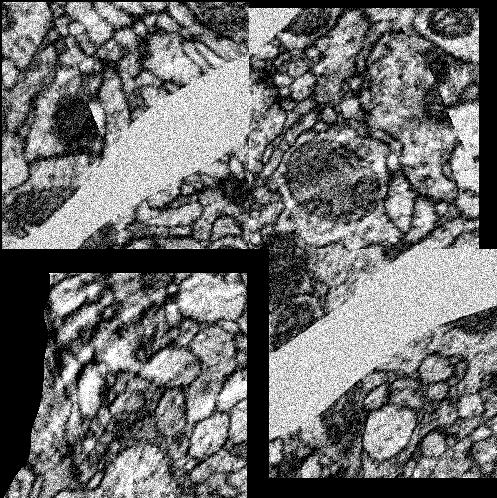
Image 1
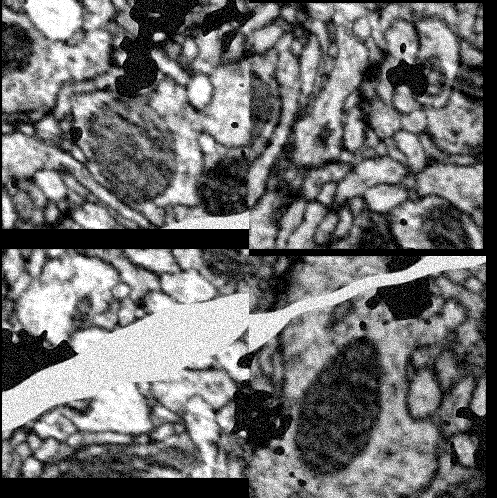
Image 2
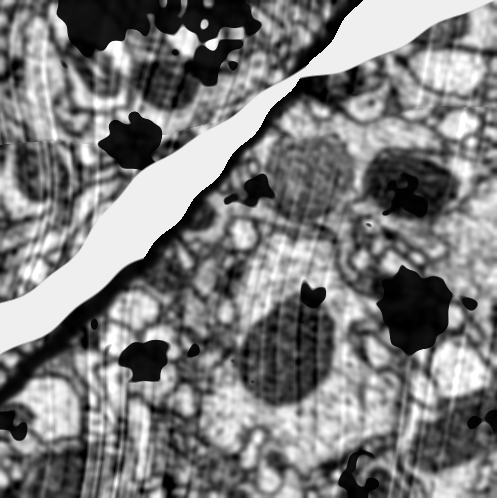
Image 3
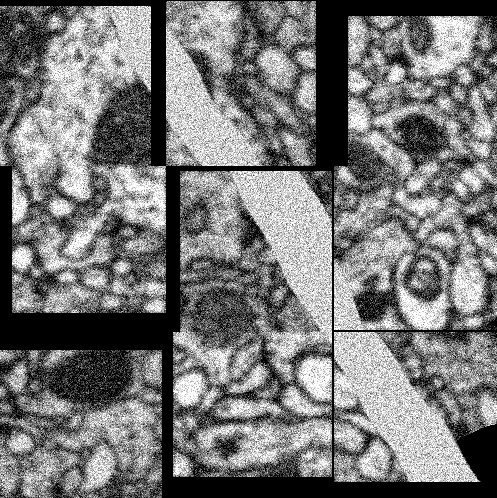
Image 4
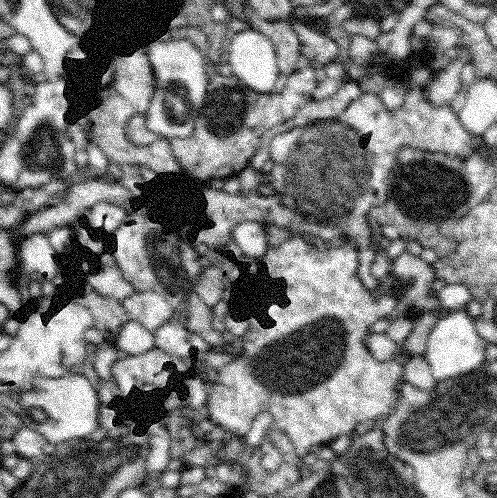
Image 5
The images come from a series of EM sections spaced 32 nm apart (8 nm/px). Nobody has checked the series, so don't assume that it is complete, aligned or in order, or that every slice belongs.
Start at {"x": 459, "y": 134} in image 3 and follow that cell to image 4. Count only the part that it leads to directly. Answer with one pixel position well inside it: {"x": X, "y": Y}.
{"x": 100, "y": 469}

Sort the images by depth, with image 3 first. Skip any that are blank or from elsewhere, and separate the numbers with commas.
3, 5, 2, 1, 4

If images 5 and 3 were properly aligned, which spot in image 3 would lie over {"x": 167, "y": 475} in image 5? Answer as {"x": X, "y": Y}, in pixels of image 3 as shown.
{"x": 151, "y": 491}

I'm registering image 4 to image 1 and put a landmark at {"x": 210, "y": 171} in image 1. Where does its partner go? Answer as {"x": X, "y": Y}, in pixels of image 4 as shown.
{"x": 469, "y": 182}

